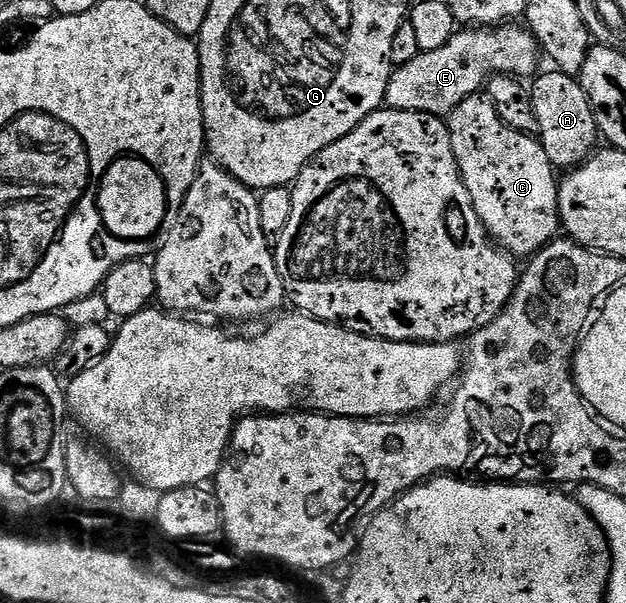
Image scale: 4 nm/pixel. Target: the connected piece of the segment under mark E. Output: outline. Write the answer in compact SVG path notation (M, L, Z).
M500 24L498 26L473 26L456 29L449 44L441 48L424 50L409 64L392 69L391 79L387 81L386 105L393 110L408 110L422 114L450 115L465 99L478 95L486 87L488 77L493 74L514 74L516 76L534 75L540 69L541 47L530 30L519 24Z

